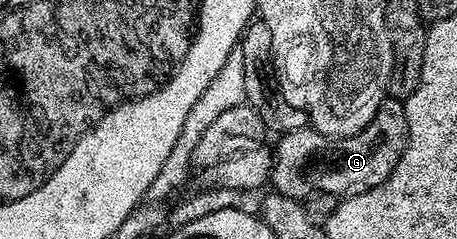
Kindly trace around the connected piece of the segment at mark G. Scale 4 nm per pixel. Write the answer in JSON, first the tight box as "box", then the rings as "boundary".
{"box":[269,98,409,202],"boundary":[[[387,98],[372,122],[351,136],[325,136],[309,126],[285,133],[273,153],[274,168],[269,183],[273,191],[299,202],[317,193],[330,193],[339,198],[355,196],[380,186],[390,177],[404,154],[409,137],[405,103]]]}

